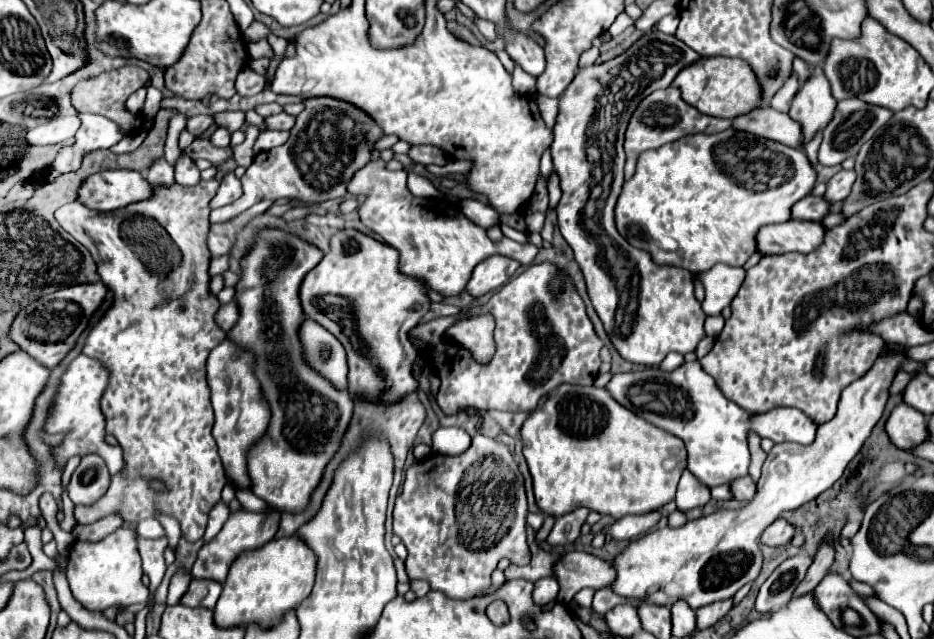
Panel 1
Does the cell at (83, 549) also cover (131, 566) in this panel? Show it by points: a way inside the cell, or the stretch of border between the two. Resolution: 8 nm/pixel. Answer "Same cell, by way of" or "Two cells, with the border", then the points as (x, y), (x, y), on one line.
Same cell, by way of (100, 552)

